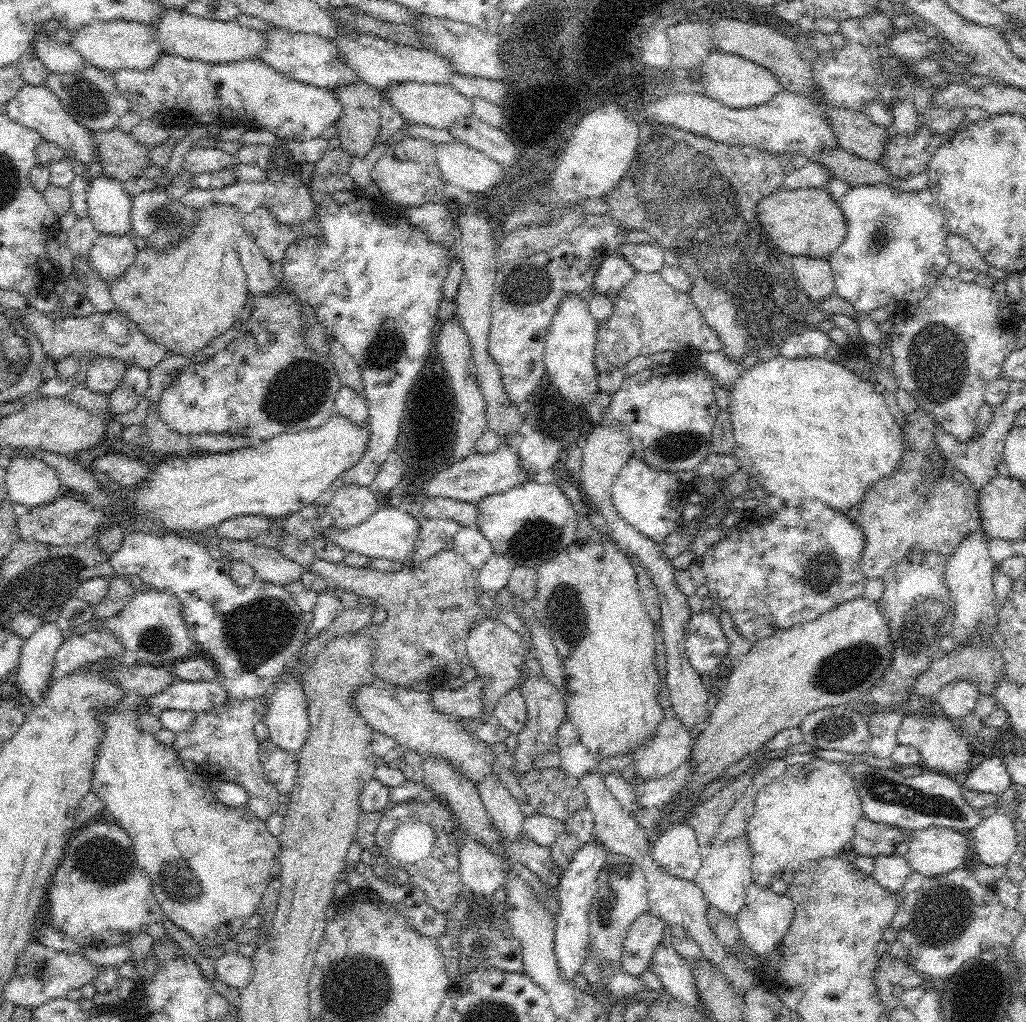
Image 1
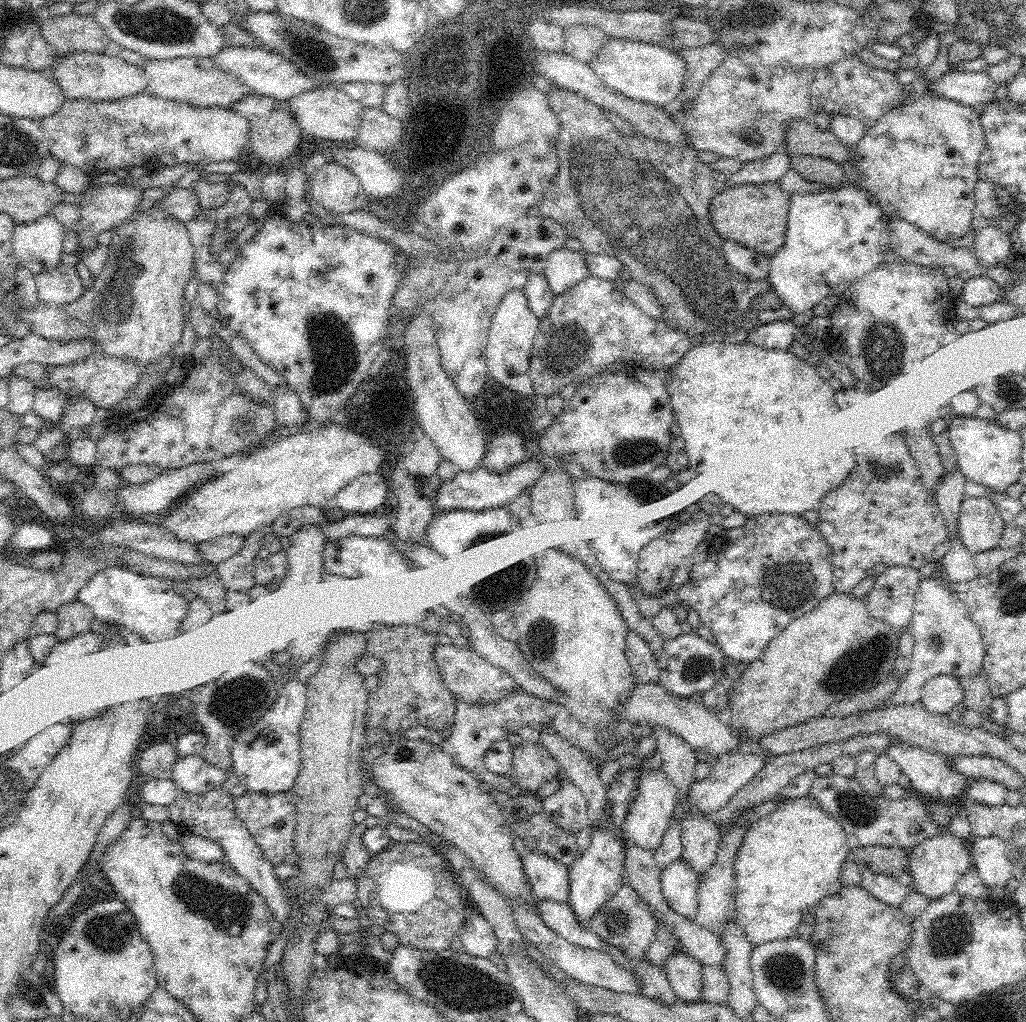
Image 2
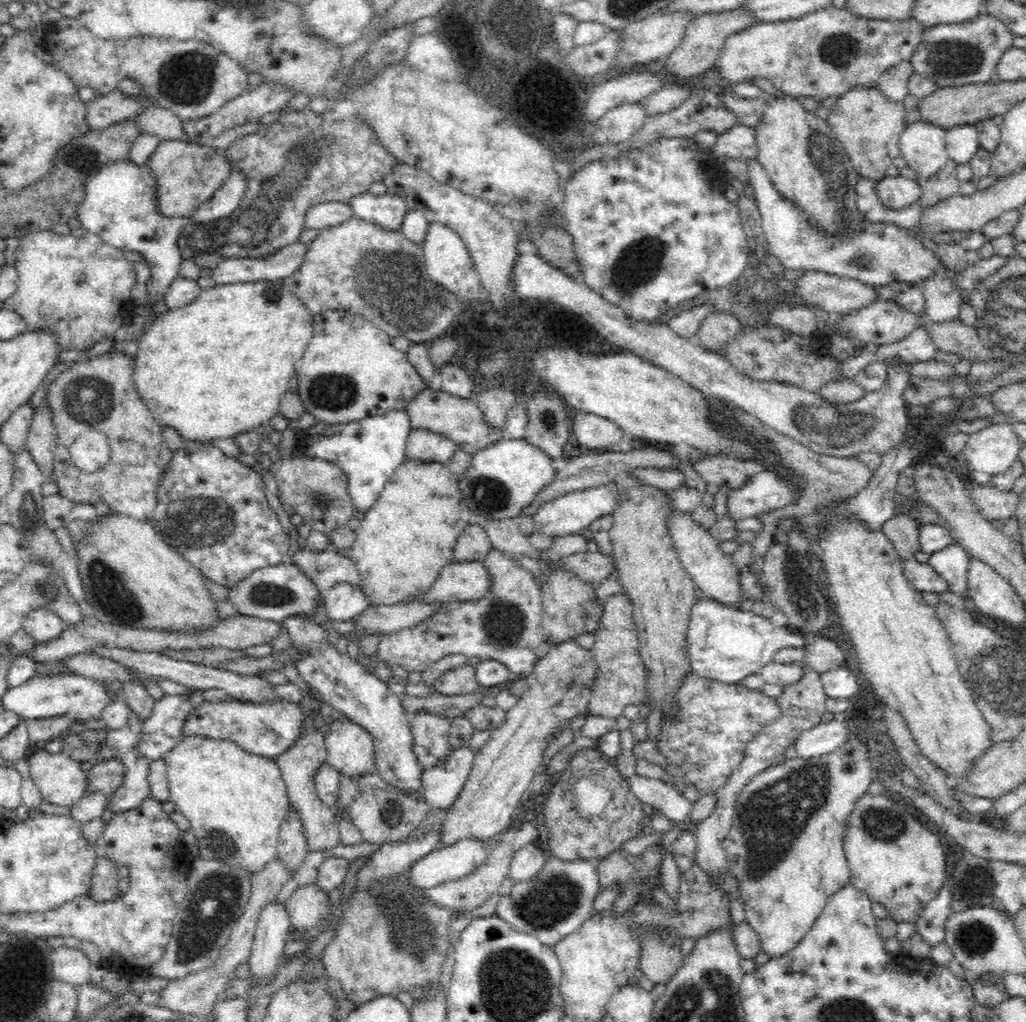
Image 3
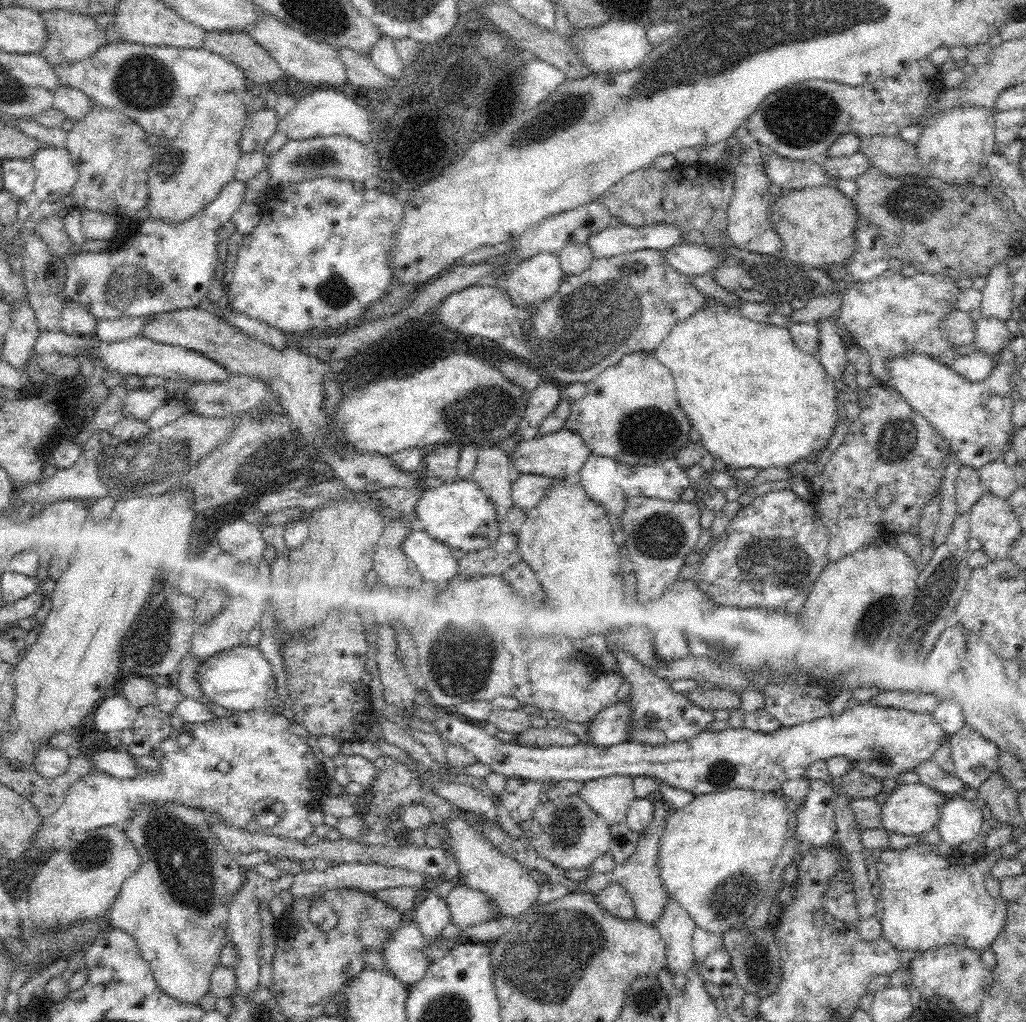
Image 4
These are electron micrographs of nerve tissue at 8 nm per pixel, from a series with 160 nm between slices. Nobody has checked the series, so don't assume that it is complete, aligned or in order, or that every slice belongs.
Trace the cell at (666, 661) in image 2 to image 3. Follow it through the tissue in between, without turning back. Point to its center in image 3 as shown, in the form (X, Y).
(271, 593)

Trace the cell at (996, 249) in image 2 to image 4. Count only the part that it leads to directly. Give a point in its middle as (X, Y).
(996, 296)

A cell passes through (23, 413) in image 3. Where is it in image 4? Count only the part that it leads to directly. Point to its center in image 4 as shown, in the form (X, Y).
(968, 490)

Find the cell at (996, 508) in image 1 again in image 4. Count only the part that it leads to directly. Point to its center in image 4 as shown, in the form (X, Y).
(991, 522)

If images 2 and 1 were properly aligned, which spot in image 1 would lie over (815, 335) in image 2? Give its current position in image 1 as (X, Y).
(870, 348)

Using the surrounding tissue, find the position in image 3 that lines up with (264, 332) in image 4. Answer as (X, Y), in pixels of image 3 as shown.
(718, 297)

